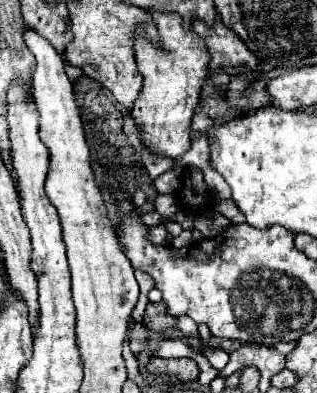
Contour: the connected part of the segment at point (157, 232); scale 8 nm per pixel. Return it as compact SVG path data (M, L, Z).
M163 224L149 227L149 239L156 245L164 243L168 236L168 231Z

